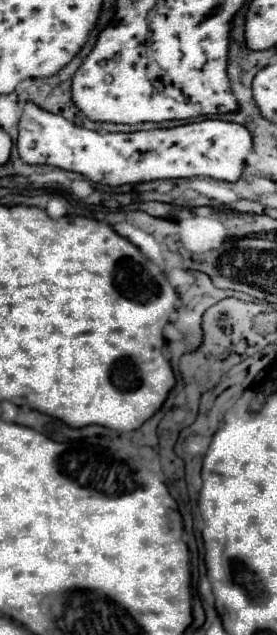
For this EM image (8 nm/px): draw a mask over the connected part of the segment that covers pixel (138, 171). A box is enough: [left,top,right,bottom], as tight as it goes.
[18,101,252,185]

